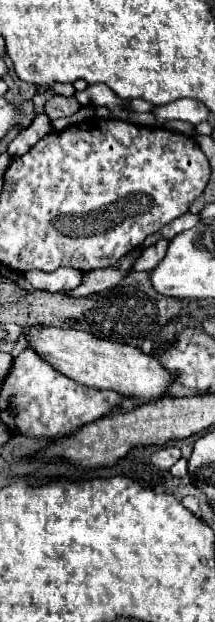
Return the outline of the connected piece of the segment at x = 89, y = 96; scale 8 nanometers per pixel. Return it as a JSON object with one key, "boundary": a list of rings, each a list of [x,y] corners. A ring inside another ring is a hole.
{"boundary":[[[95,84],[95,86],[89,86],[87,90],[83,92],[77,92],[75,98],[81,102],[81,106],[105,106],[109,108],[117,118],[121,120],[129,120],[131,118],[131,112],[123,110],[123,104],[127,100],[119,100],[119,96],[115,96],[111,90],[107,90],[107,86],[103,84]]]}

